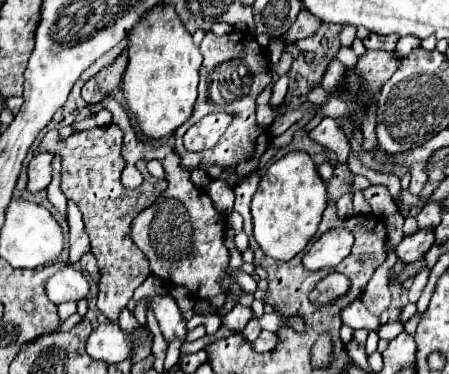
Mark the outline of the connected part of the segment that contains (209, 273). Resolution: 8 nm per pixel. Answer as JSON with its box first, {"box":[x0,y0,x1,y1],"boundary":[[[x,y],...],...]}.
{"box":[103,97,229,307],"boundary":[[[113,97],[103,99],[103,105],[113,113],[113,123],[123,131],[121,155],[126,161],[126,167],[121,174],[123,186],[136,188],[142,184],[143,177],[140,172],[136,172],[136,162],[139,160],[148,162],[159,159],[165,169],[165,177],[169,183],[167,189],[155,199],[151,207],[143,209],[133,219],[131,229],[133,243],[149,259],[151,273],[169,285],[187,287],[195,297],[205,297],[215,307],[225,305],[227,293],[221,285],[221,279],[225,277],[225,269],[229,265],[229,249],[225,245],[227,217],[213,207],[213,201],[205,191],[201,191],[189,181],[189,171],[183,171],[179,167],[179,157],[171,147],[167,145],[153,147],[141,141],[137,137],[135,127],[131,125],[127,111]]]}

